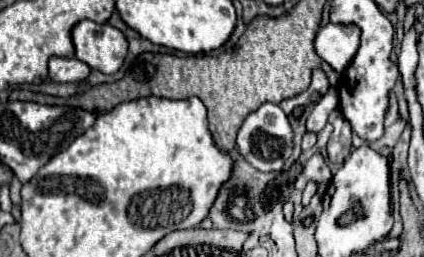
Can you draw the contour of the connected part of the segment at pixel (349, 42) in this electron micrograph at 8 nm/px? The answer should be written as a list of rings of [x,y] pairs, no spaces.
[[[328,23],[316,35],[316,53],[338,73],[346,69],[360,45],[360,29],[354,25]]]

